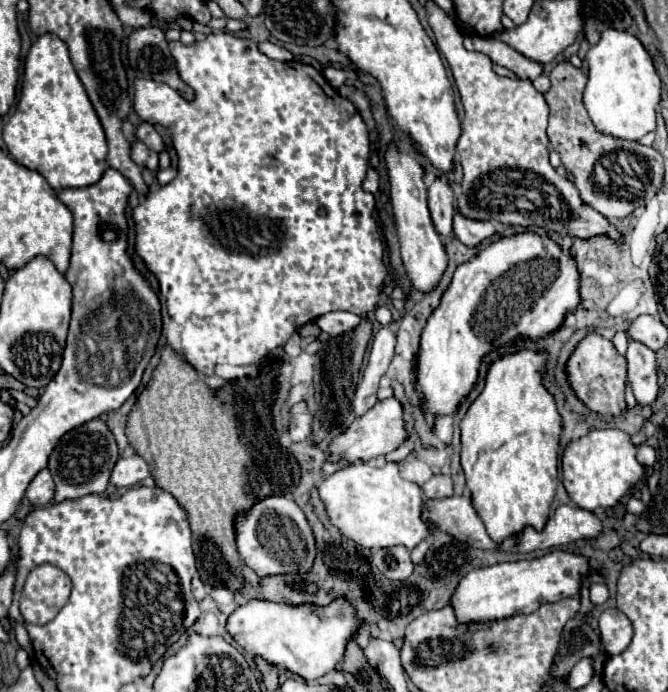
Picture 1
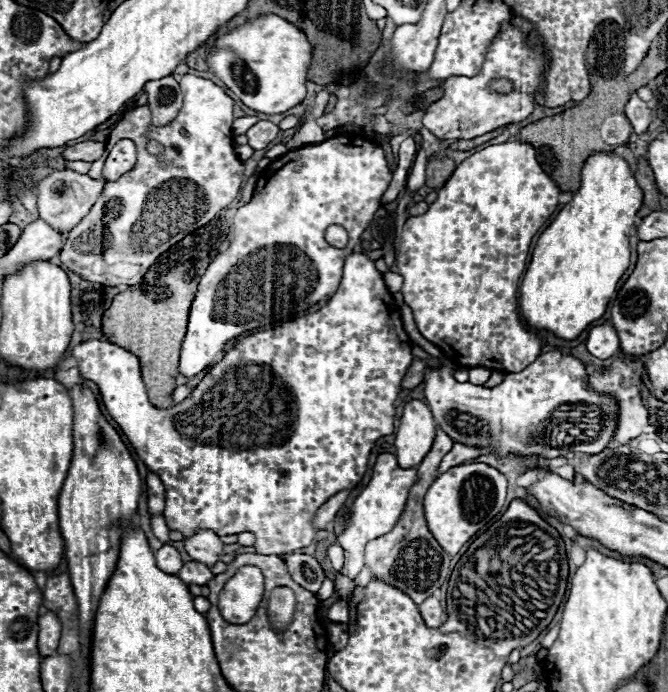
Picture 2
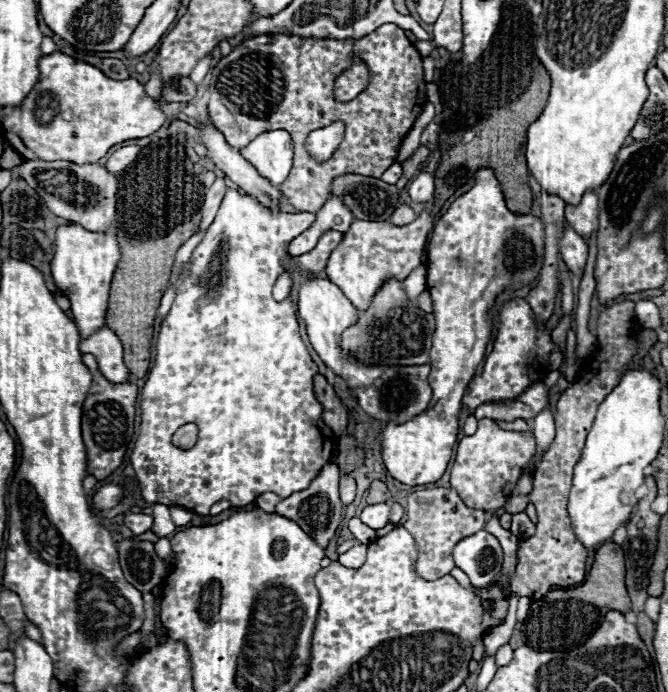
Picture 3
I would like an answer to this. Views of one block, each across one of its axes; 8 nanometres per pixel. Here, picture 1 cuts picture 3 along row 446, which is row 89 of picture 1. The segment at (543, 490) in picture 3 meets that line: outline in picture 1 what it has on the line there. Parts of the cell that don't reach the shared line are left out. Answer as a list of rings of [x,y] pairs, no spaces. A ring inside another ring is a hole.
[[[558,62],[554,66],[554,70],[550,72],[550,82],[552,82],[550,90],[544,94],[546,104],[550,108],[548,138],[550,138],[552,148],[560,154],[562,164],[564,164],[570,180],[578,188],[582,200],[586,204],[590,204],[594,210],[598,210],[600,214],[604,214],[606,218],[622,218],[622,216],[630,214],[636,206],[640,206],[644,202],[644,198],[636,198],[636,200],[618,198],[614,194],[596,192],[594,184],[592,184],[594,164],[600,160],[600,156],[604,156],[606,152],[612,152],[616,148],[622,148],[624,142],[616,140],[612,136],[604,136],[604,134],[596,132],[596,128],[592,128],[592,122],[588,120],[588,112],[582,104],[582,92],[586,86],[586,76],[582,74],[580,68],[574,68],[570,62]]]

